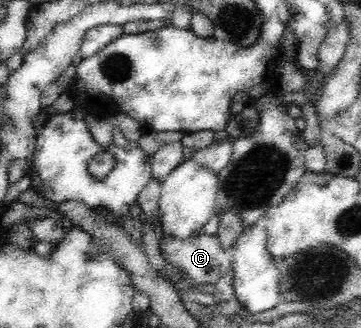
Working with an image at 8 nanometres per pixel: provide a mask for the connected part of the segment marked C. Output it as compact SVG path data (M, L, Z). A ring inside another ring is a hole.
M160 230L159 236L163 258L177 270L182 271L190 283L196 286L200 284L212 284L214 286L220 277L224 277L230 271L230 265L233 265L229 251L221 247L216 234L207 235L204 232L201 235L192 235L188 239L177 239Z

